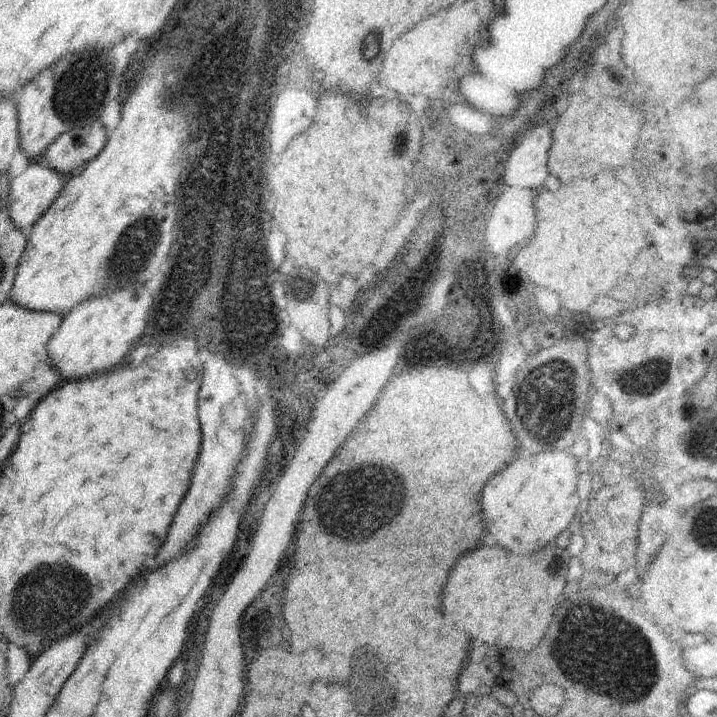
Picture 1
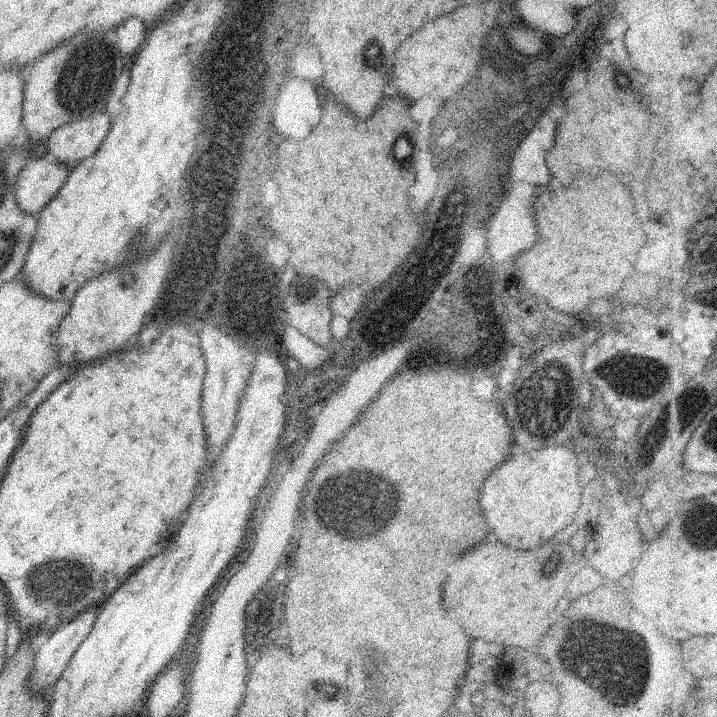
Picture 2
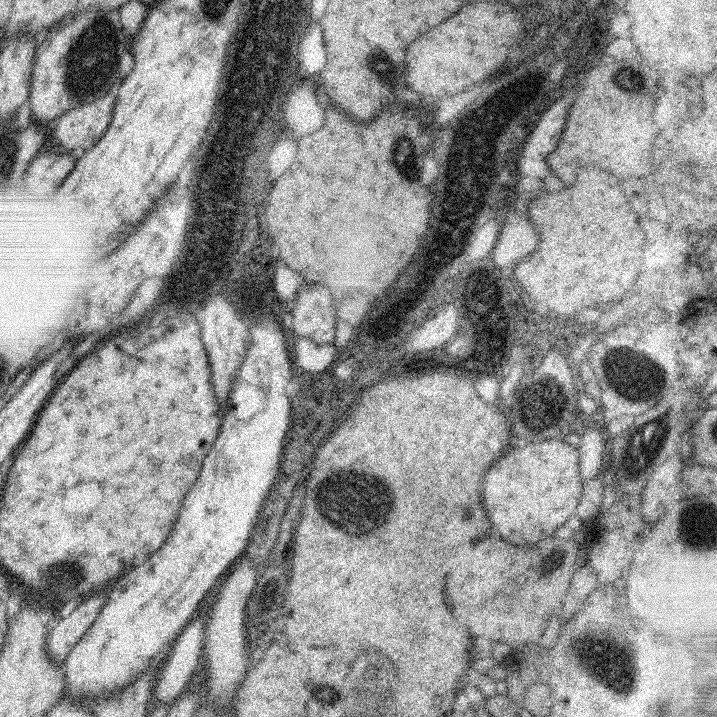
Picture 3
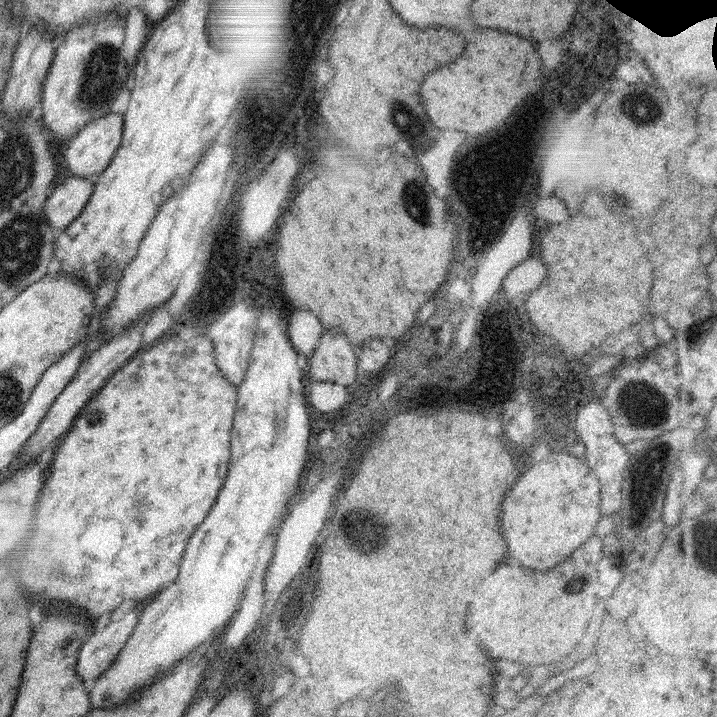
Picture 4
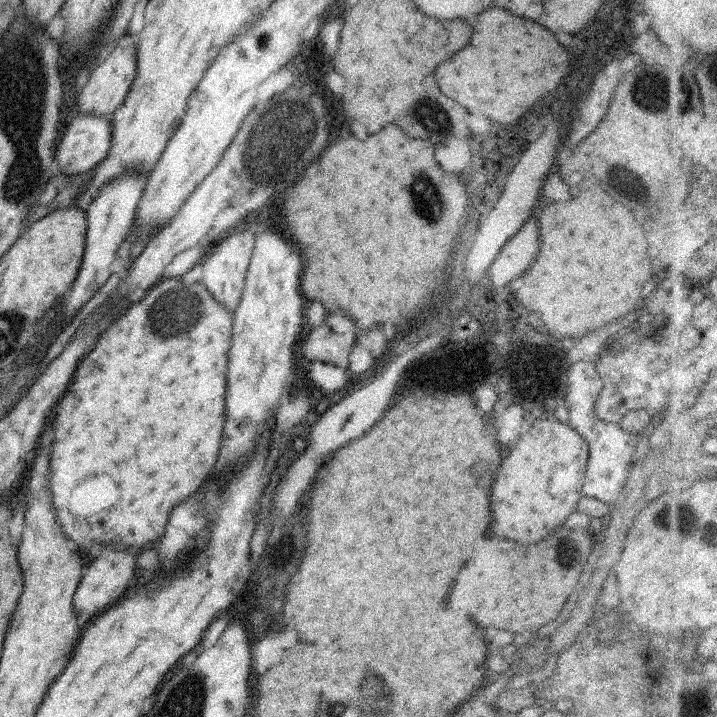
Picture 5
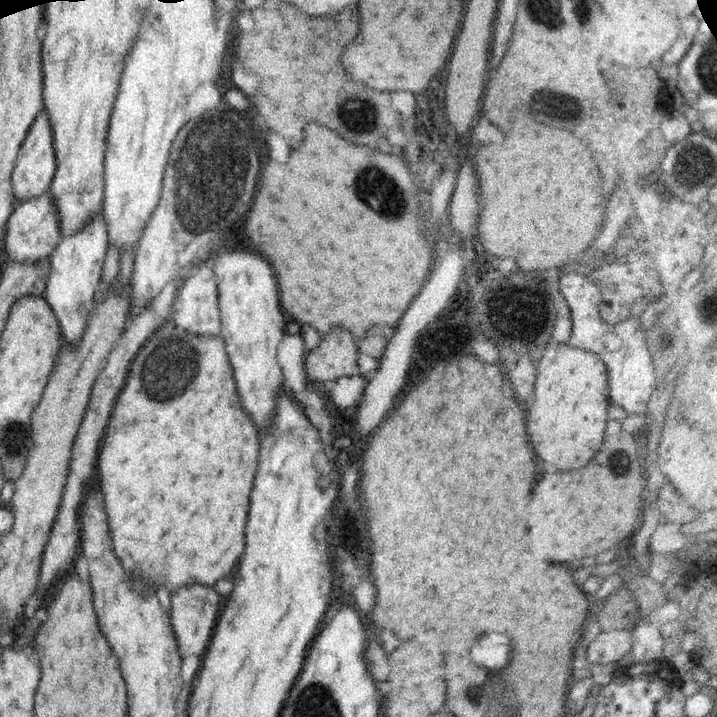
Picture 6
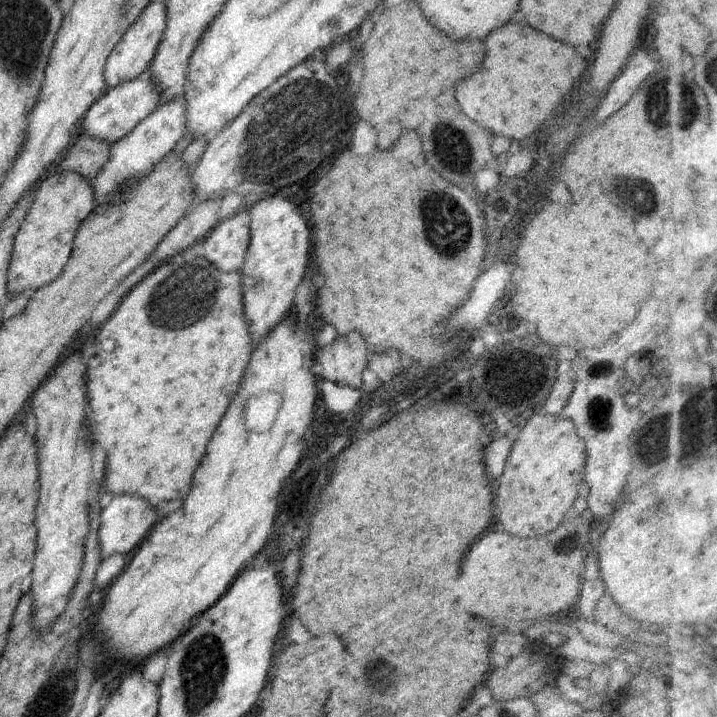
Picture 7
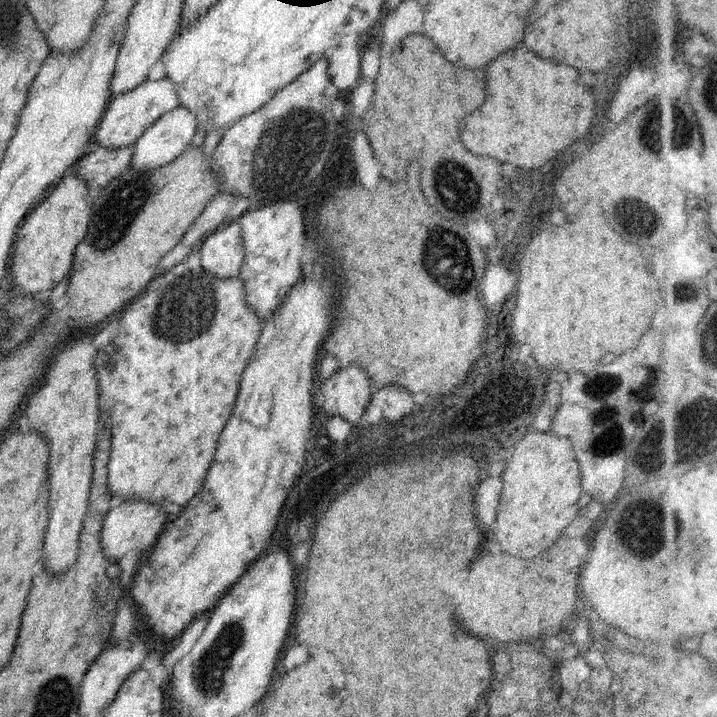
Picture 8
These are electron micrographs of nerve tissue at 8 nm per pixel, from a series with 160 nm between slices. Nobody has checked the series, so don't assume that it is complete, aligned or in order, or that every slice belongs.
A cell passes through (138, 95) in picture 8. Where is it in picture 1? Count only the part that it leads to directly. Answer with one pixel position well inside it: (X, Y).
(33, 193)

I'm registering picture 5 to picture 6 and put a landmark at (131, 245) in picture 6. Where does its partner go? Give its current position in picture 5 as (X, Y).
(183, 174)

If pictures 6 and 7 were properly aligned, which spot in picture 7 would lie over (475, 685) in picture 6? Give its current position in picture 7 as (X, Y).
(357, 705)

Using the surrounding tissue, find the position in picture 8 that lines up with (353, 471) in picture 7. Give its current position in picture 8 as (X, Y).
(348, 491)

